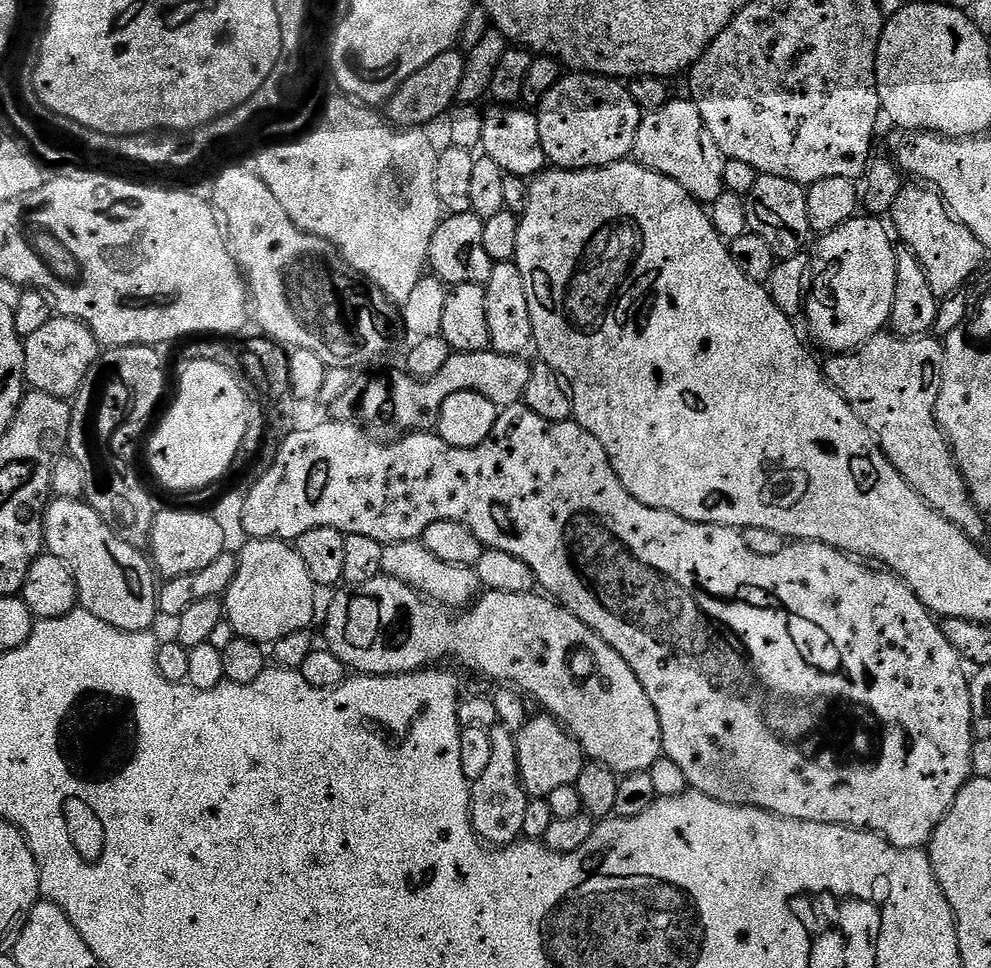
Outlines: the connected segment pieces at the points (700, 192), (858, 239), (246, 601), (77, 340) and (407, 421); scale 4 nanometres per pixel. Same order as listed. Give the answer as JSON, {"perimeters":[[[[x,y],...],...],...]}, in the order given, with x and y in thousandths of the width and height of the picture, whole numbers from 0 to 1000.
{"perimeters":[[[[696,101],[675,102],[672,110],[653,117],[644,130],[637,164],[652,176],[660,176],[688,192],[701,207],[717,213],[733,195],[731,167],[733,162],[725,155],[725,147],[716,143],[716,134],[704,118],[704,110]]],[[[866,221],[855,227],[850,233],[843,238],[832,241],[826,245],[827,253],[823,256],[823,269],[817,273],[817,296],[813,302],[813,326],[815,322],[815,343],[823,350],[823,355],[827,360],[832,360],[836,366],[855,366],[869,360],[875,351],[881,351],[889,346],[897,338],[900,330],[900,313],[902,312],[902,291],[904,290],[904,256],[897,235],[887,224],[881,224],[876,221]]],[[[285,558],[249,559],[246,567],[241,567],[240,582],[236,601],[232,601],[229,612],[224,617],[228,639],[236,647],[239,658],[244,661],[255,661],[263,667],[273,667],[279,662],[289,659],[289,655],[308,652],[311,644],[319,636],[319,612],[321,604],[313,597],[305,572],[299,570],[294,561]]],[[[53,325],[37,343],[24,351],[24,390],[29,402],[69,413],[81,404],[87,386],[103,367],[101,355],[82,331]]],[[[495,362],[486,364],[457,364],[455,370],[450,374],[450,378],[446,378],[446,382],[442,382],[442,386],[438,386],[438,390],[419,393],[411,384],[401,382],[393,390],[392,397],[387,393],[373,394],[367,401],[367,410],[363,413],[363,426],[371,434],[379,434],[383,429],[393,430],[405,442],[403,445],[411,448],[413,446],[439,443],[440,434],[446,424],[446,415],[450,415],[450,411],[454,411],[454,407],[481,405],[487,409],[492,409],[494,415],[498,415],[502,421],[508,424],[528,414],[531,395],[535,395],[535,386],[537,385],[534,373],[531,373],[532,371],[529,368],[512,368],[511,366],[503,366]]]]}

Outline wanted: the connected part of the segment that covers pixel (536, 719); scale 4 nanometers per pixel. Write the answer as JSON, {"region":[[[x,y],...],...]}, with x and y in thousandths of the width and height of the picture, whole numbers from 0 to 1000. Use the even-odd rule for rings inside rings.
{"region":[[[546,738],[536,741],[525,756],[520,757],[523,775],[523,795],[527,812],[534,823],[552,824],[559,816],[583,808],[591,782],[587,771],[570,753],[560,740]]]}

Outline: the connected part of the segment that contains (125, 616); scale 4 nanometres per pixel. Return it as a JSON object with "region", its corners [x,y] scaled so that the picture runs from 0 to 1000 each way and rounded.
{"region":[[[57,514],[49,520],[44,528],[44,565],[71,585],[81,615],[79,624],[84,631],[124,653],[147,653],[154,648],[159,637],[159,595],[150,575],[142,567],[131,564],[131,560],[123,560],[114,545],[107,543],[104,535],[84,515]]]}

